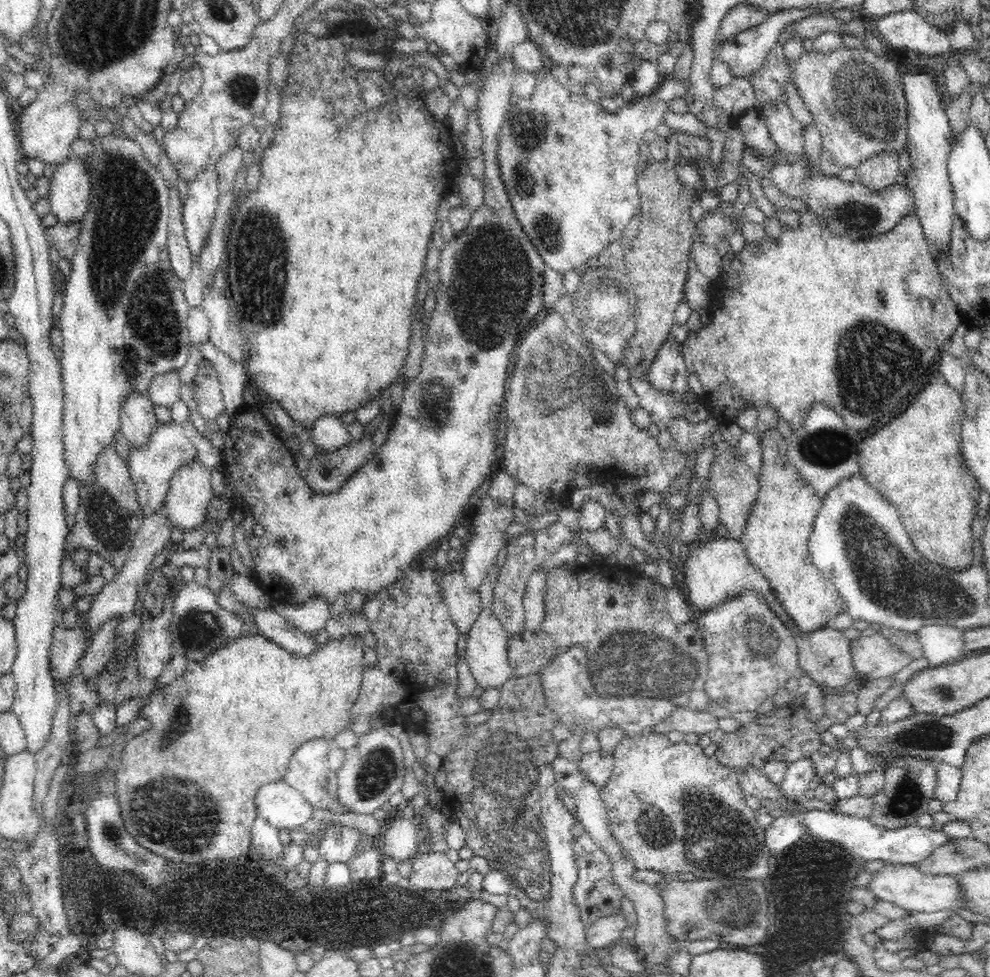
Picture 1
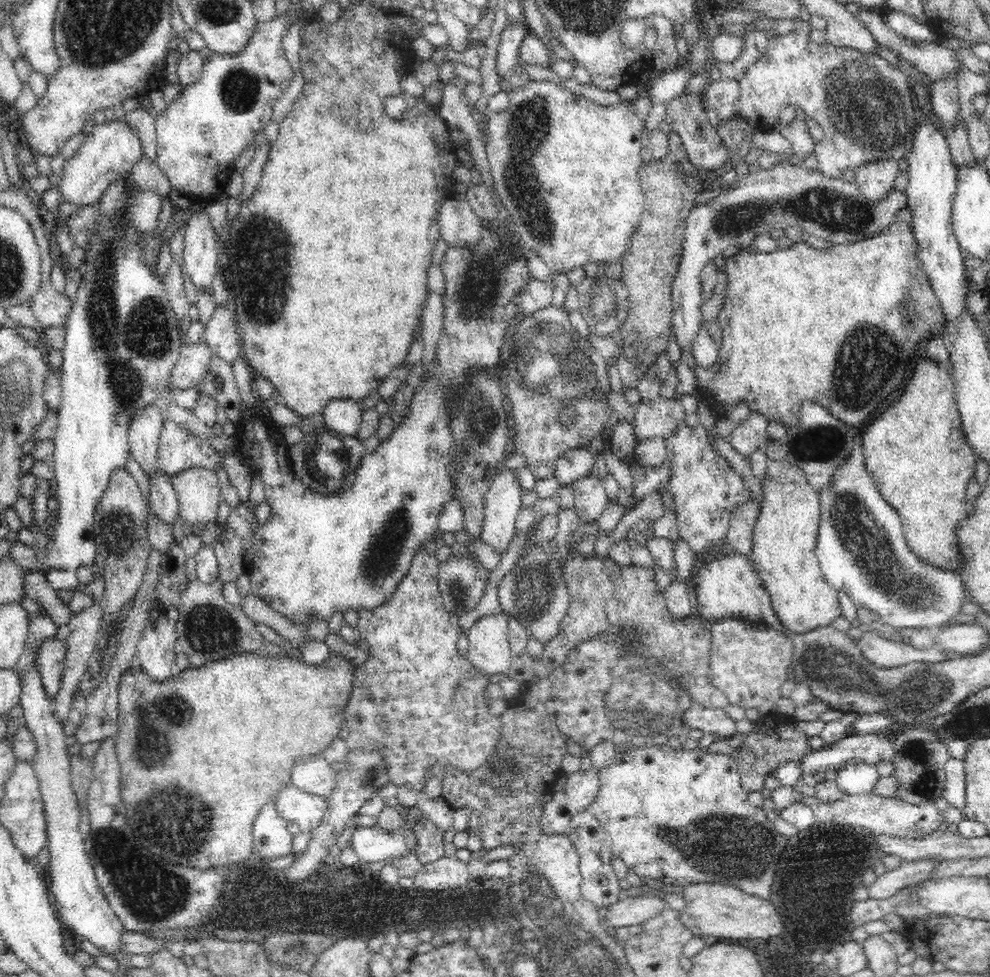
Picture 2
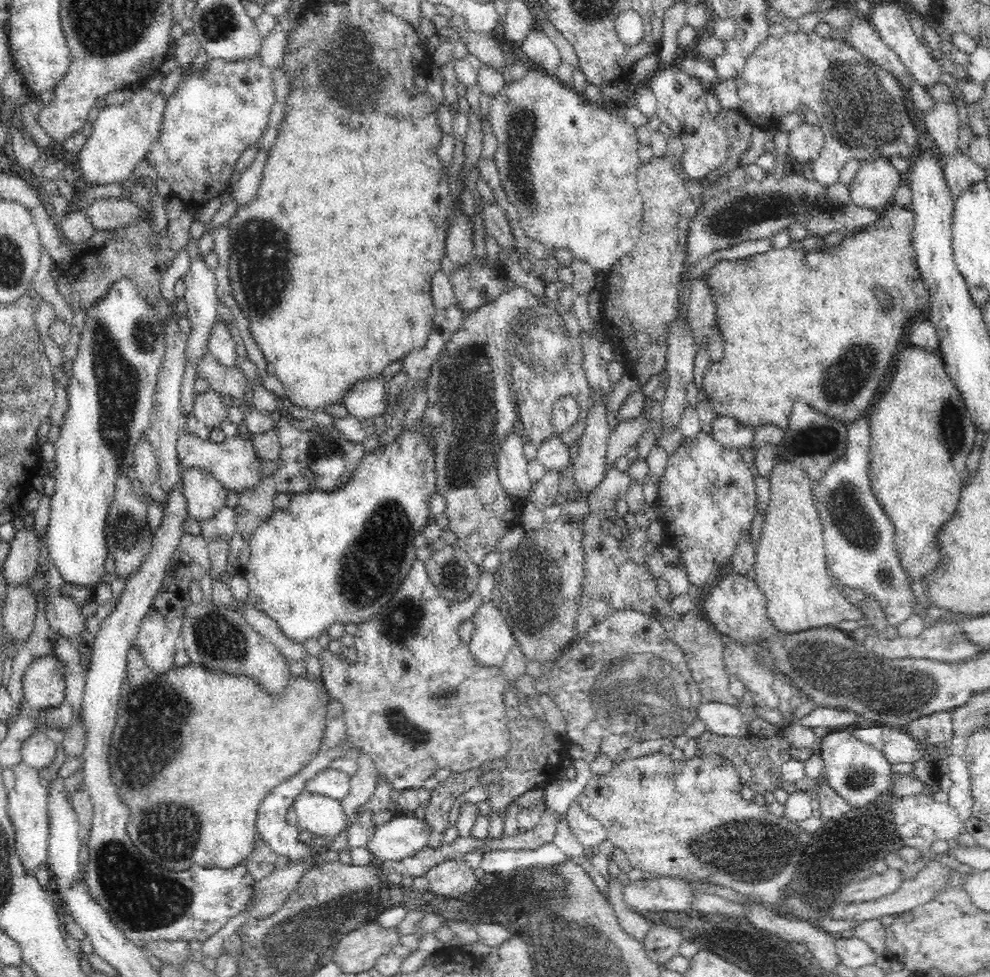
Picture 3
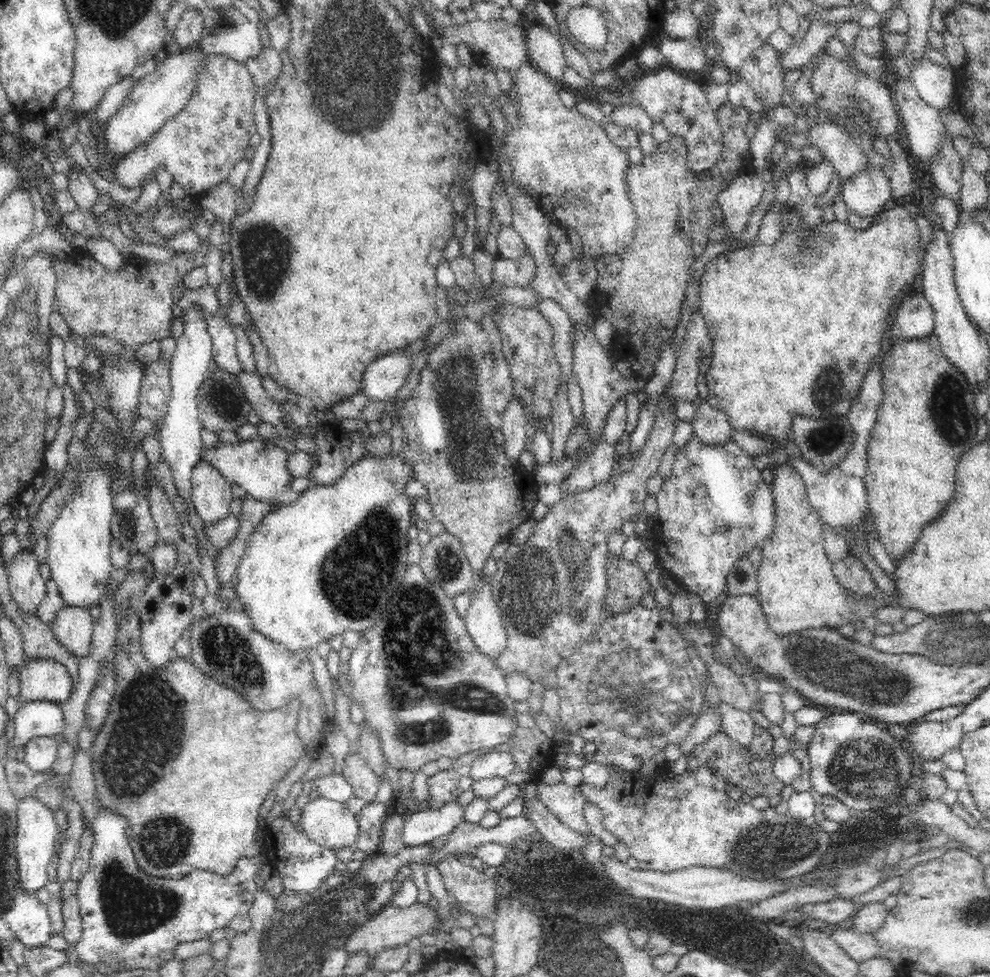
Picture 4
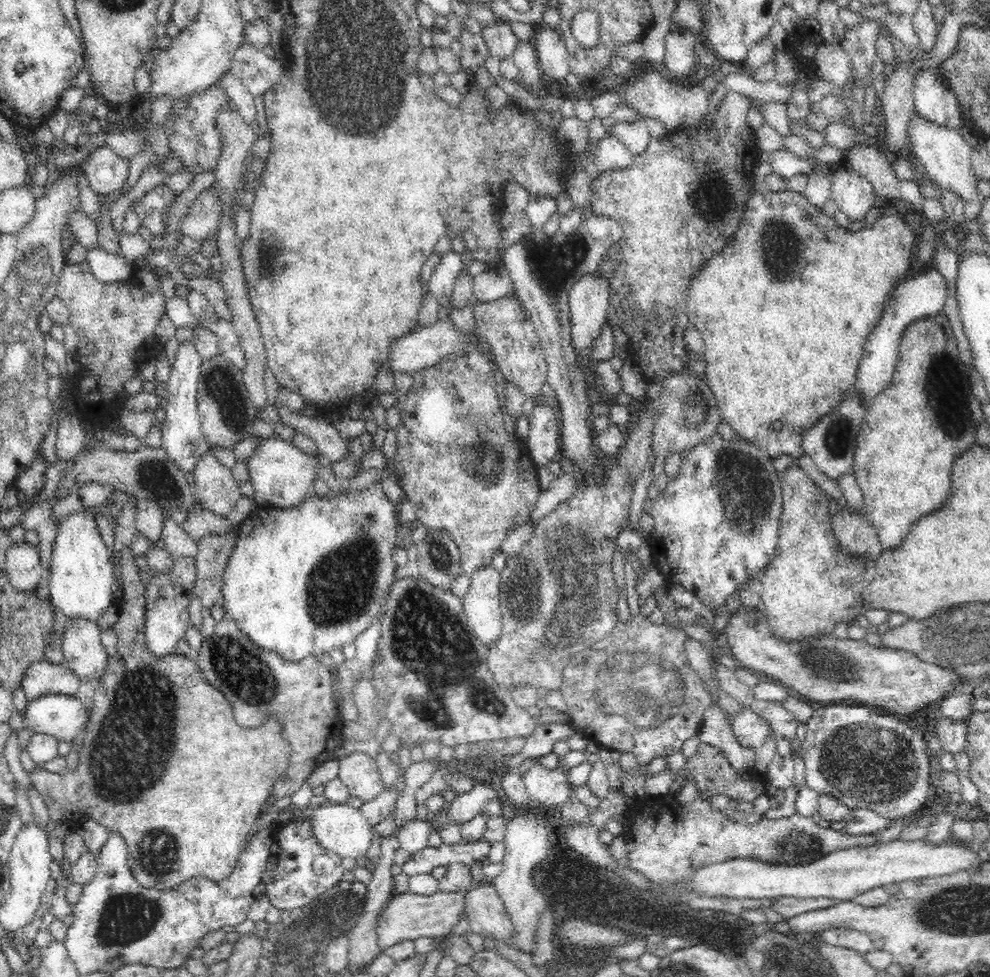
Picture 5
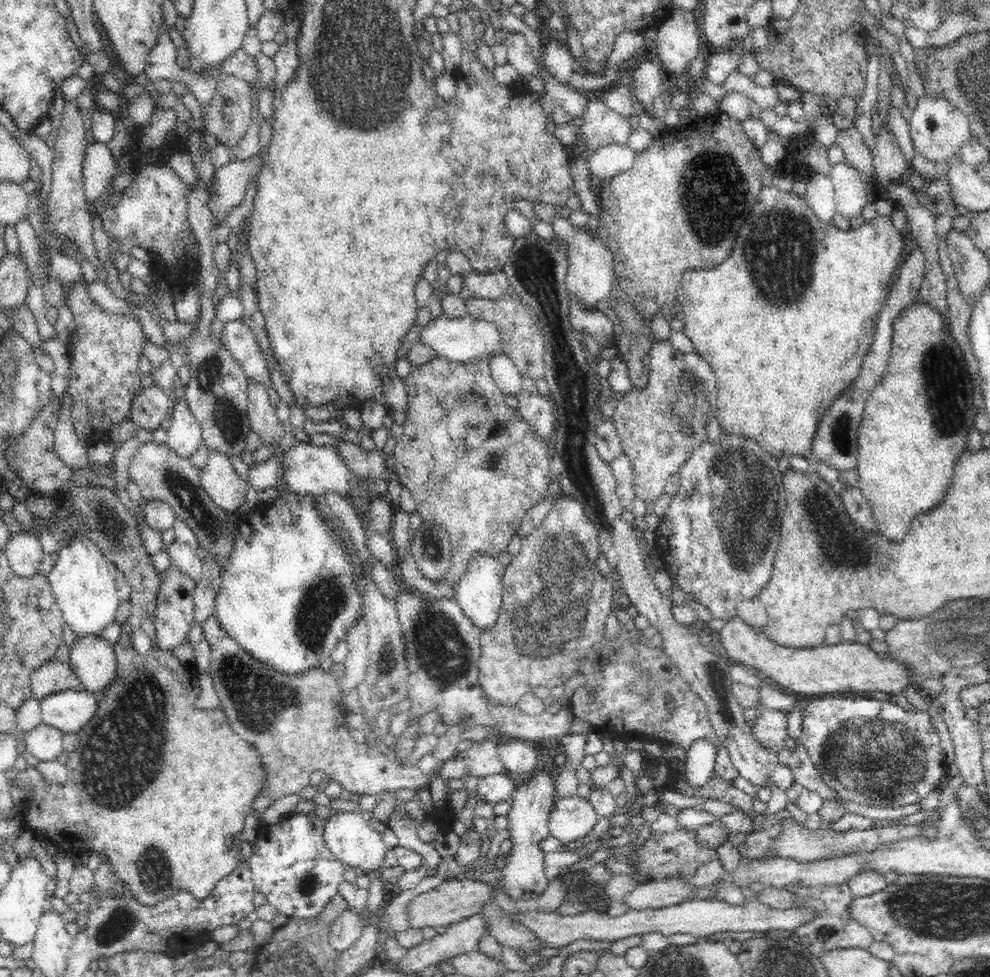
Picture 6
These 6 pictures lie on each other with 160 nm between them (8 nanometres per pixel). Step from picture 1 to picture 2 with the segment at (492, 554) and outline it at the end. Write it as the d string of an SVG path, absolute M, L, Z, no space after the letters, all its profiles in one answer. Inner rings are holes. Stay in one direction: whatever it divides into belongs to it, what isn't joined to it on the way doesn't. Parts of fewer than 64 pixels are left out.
M500 470L500 475L494 475L490 488L484 494L484 524L479 541L487 544L496 552L503 554L508 551L510 544L517 535L514 524L522 506L522 488L514 481L512 470Z

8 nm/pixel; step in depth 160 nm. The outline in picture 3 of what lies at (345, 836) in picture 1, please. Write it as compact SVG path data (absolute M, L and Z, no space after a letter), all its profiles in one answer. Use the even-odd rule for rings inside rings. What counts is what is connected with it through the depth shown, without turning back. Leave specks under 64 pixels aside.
M398 812L388 822L372 828L365 850L373 864L400 862L426 848L431 831L425 819Z

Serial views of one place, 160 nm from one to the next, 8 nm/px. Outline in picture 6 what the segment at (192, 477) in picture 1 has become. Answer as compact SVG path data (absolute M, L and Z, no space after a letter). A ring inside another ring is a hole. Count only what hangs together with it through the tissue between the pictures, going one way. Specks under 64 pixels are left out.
M209 451L206 467L200 471L202 489L221 511L234 514L246 500L248 486L234 467L229 457L220 451Z

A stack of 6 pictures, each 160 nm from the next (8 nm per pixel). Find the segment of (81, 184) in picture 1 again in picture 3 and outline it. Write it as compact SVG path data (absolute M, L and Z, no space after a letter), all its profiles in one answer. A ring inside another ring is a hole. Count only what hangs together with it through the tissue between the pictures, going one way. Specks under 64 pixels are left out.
M139 86L133 88L132 96L124 104L106 105L100 110L93 124L92 134L87 137L86 144L82 146L82 150L77 152L78 158L76 158L76 162L78 164L76 169L77 174L79 174L79 184L82 184L82 188L123 183L130 178L130 174L134 172L136 164L146 159L150 147L160 134L165 102L166 98L163 97L161 91L155 93L147 87Z

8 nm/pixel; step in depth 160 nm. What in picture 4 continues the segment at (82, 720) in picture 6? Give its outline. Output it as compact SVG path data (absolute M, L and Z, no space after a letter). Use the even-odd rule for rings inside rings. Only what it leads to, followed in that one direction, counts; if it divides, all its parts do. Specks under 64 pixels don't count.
M22 702L15 716L15 734L14 738L9 741L12 748L22 748L25 744L39 736L56 736L64 733L63 718L59 704L52 704L50 702Z

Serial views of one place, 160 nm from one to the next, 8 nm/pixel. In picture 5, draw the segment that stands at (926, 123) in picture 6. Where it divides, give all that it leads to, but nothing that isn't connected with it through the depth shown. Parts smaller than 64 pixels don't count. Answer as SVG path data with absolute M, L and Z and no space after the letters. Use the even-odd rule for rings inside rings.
M923 67L913 81L913 101L915 111L926 119L932 119L941 126L961 130L963 114L956 93L950 83L939 76L940 68Z

